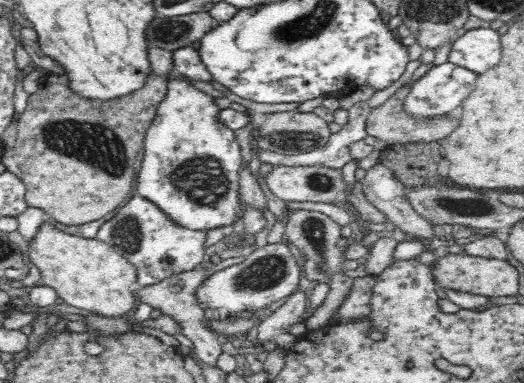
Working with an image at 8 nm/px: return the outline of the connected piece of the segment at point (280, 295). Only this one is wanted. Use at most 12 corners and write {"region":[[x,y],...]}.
{"region":[[285,241],[246,254],[195,290],[228,315],[284,302],[301,259]]}

